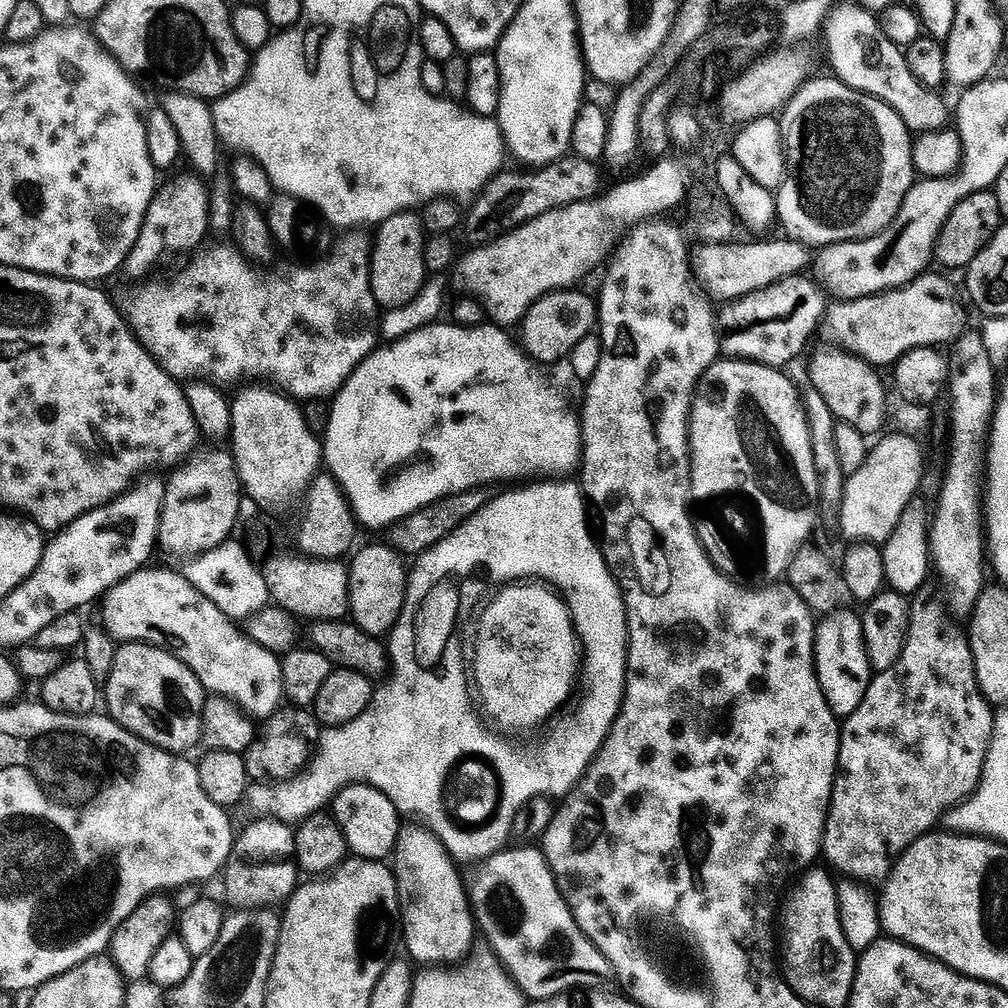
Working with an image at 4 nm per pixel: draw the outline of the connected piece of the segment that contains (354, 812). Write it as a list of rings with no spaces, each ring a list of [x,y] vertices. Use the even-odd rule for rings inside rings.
[[[349,784],[347,788],[336,793],[330,808],[336,821],[340,823],[349,853],[353,857],[384,862],[395,853],[396,840],[400,837],[402,827],[402,816],[392,805],[390,798],[386,798],[386,794],[382,794],[379,788],[374,788],[371,784]]]

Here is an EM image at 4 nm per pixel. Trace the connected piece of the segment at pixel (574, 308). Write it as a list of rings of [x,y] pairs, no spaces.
[[[561,290],[549,292],[538,302],[534,302],[525,314],[522,321],[524,328],[524,340],[522,344],[525,349],[537,361],[546,364],[556,364],[560,359],[571,357],[574,346],[582,342],[582,338],[593,335],[598,324],[598,304],[584,292],[577,290]]]

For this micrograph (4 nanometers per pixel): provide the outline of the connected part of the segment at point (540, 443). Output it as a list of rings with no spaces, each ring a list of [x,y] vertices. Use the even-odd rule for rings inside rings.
[[[433,323],[427,328],[419,328],[404,340],[395,341],[391,346],[377,347],[352,372],[352,377],[344,383],[331,401],[332,413],[328,416],[328,440],[324,444],[326,464],[331,475],[346,485],[347,491],[355,495],[356,516],[361,525],[368,528],[384,528],[404,520],[418,509],[425,508],[443,496],[466,492],[481,486],[491,485],[491,480],[516,480],[519,476],[532,476],[535,472],[568,472],[582,460],[582,420],[568,409],[568,400],[548,380],[540,377],[537,361],[519,343],[507,336],[500,326],[463,327],[455,323]],[[352,460],[364,464],[364,476],[352,476]]]

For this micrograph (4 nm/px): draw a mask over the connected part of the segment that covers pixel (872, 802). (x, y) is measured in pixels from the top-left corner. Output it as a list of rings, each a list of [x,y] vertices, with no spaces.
[[[926,582],[911,597],[910,622],[908,623],[908,637],[906,646],[898,658],[898,662],[890,670],[877,672],[873,675],[872,684],[868,688],[866,698],[854,714],[850,714],[840,729],[840,763],[838,768],[866,768],[866,800],[856,800],[856,840],[860,834],[878,834],[878,850],[884,850],[886,840],[890,838],[890,850],[898,850],[898,855],[904,855],[906,849],[919,840],[920,837],[929,835],[932,828],[941,821],[949,809],[963,803],[979,786],[980,776],[984,770],[984,760],[992,745],[992,733],[996,731],[996,716],[993,705],[989,704],[980,688],[976,677],[976,663],[972,653],[972,642],[967,631],[960,629],[960,624],[948,613],[944,600],[940,597],[938,589],[932,582]]]

